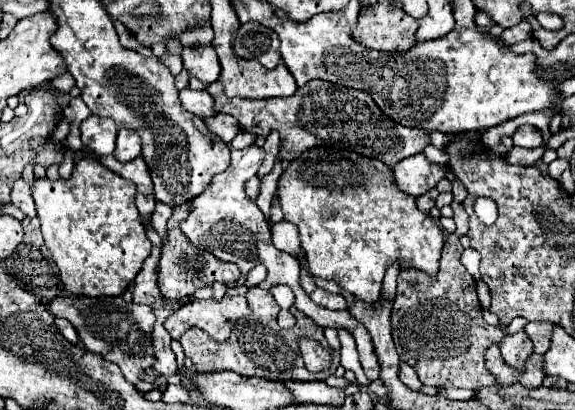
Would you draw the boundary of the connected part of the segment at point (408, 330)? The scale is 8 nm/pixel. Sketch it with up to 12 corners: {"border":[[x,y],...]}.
{"border":[[457,223],[441,269],[403,267],[393,341],[423,385],[495,383],[483,355],[503,339],[483,321],[461,265]]}

